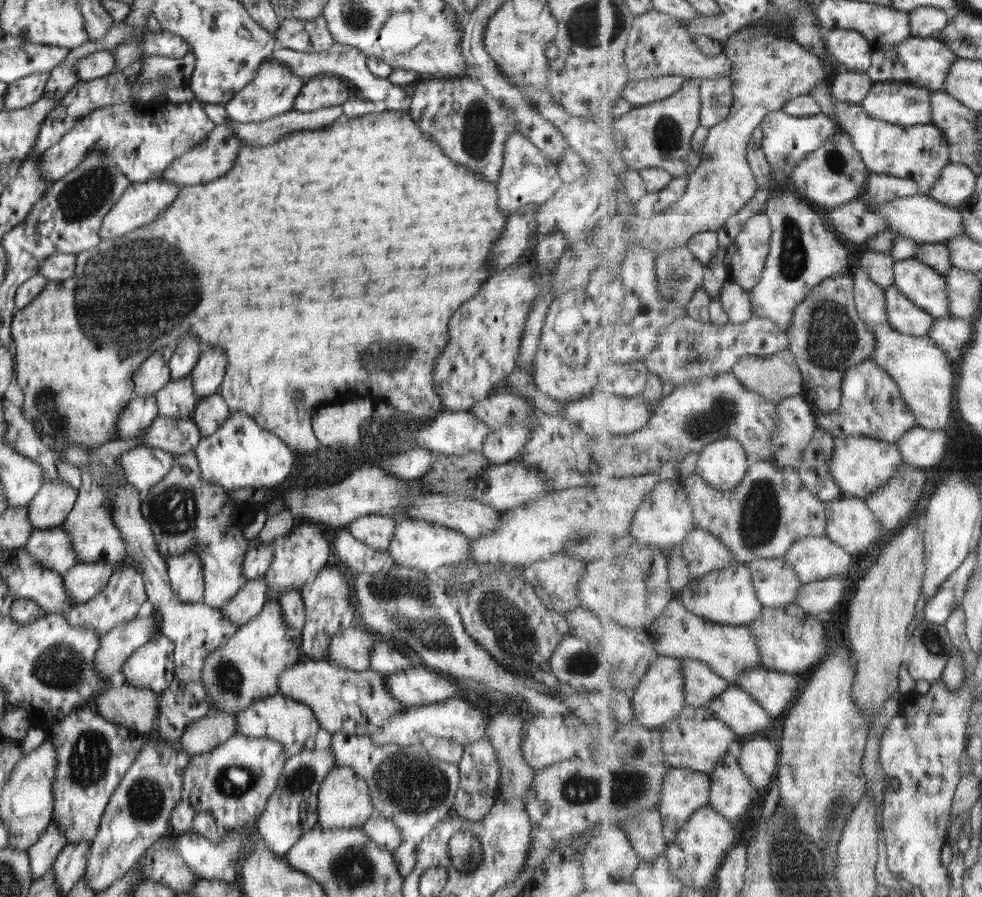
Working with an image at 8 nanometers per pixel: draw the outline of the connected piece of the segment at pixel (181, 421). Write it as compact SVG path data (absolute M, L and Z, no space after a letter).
M160 414L142 435L145 436L144 446L175 455L194 452L202 437L192 417L172 418Z

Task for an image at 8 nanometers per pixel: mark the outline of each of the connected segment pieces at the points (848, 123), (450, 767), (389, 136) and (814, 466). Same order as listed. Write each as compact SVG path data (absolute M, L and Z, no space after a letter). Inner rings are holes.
M834 96L837 115L845 128L846 133L853 136L856 148L864 155L866 164L873 172L882 174L896 174L904 178L915 178L922 187L925 194L930 194L938 181L943 177L945 168L952 163L952 145L949 143L948 135L942 128L932 124L915 124L906 126L896 124L894 121L875 117L863 103L853 103Z
M342 730L331 734L328 748L334 752L334 766L354 770L368 784L377 816L393 820L398 825L403 836L402 845L392 856L399 873L406 878L415 867L419 842L438 822L453 813L453 802L461 781L457 765L431 756L422 743L376 746L368 735L346 734Z
M386 110L381 113L372 111L361 117L342 114L336 118L334 122L320 129L292 131L282 140L270 144L270 146L268 146L268 144L262 146L244 145L239 150L236 164L222 178L216 178L208 183L181 187L181 193L176 197L173 204L162 212L161 216L154 222L150 222L150 225L142 226L142 229L134 230L112 241L102 239L98 246L96 246L96 249L82 250L82 253L76 256L76 271L74 271L72 278L69 278L69 280L60 280L58 282L49 281L49 285L46 286L46 289L42 290L42 293L40 293L33 302L30 302L26 308L22 308L14 314L11 322L11 340L15 351L16 384L23 392L22 411L27 419L36 423L40 433L45 436L47 441L50 439L53 440L53 444L56 447L73 444L74 446L95 448L96 446L104 445L115 438L119 416L123 408L134 396L135 384L132 380L134 372L136 372L137 368L148 356L154 352L160 351L160 348L163 346L174 348L175 344L178 342L178 334L182 335L182 330L190 330L190 332L198 334L198 338L200 338L202 342L210 344L210 347L220 346L220 348L224 348L226 353L226 371L221 384L220 394L224 397L231 411L248 413L263 429L276 433L281 438L281 441L285 442L286 446L290 448L296 448L298 451L303 450L305 452L314 450L320 445L312 428L312 415L315 406L320 407L325 404L339 404L341 401L351 400L353 397L360 395L362 398L370 398L372 394L368 394L368 392L372 390L372 388L370 388L370 382L372 382L372 378L374 378L374 372L376 372L376 370L400 370L400 368L404 366L404 362L408 360L408 356L412 354L414 348L420 350L420 352L424 352L424 354L426 354L426 352L432 354L432 358L428 358L430 362L436 360L436 356L441 356L449 342L449 322L451 322L450 318L452 318L452 314L458 311L464 303L468 303L468 301L476 297L480 288L482 288L485 283L486 278L490 277L490 266L488 266L488 262L486 262L486 266L484 266L484 260L488 258L488 252L490 252L490 240L492 240L492 244L494 244L494 240L502 235L508 217L508 215L500 210L497 198L497 183L487 181L480 173L475 173L470 167L460 165L454 162L449 156L446 156L439 147L439 144L430 139L428 135L425 136L425 132L419 129L417 122L414 122L413 117L408 111ZM184 260L186 260L192 268L196 268L198 274L194 274L192 268L190 268L190 270L184 268L184 266L186 266ZM194 280L196 280L196 284L198 284L198 288L200 288L200 302L198 302L198 306L196 306L198 288L194 286Z
M820 427L805 452L803 463L797 467L810 490L827 502L840 500L848 493L833 471L836 451L837 436L831 430Z

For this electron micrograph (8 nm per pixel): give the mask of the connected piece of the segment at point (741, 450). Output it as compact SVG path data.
M727 438L710 444L700 453L697 474L718 490L734 492L740 488L754 465L749 450L737 438Z

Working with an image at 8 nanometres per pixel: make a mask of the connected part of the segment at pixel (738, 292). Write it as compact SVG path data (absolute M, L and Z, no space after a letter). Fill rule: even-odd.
M729 282L721 298L730 313L732 322L745 324L755 317L754 294L737 282Z

